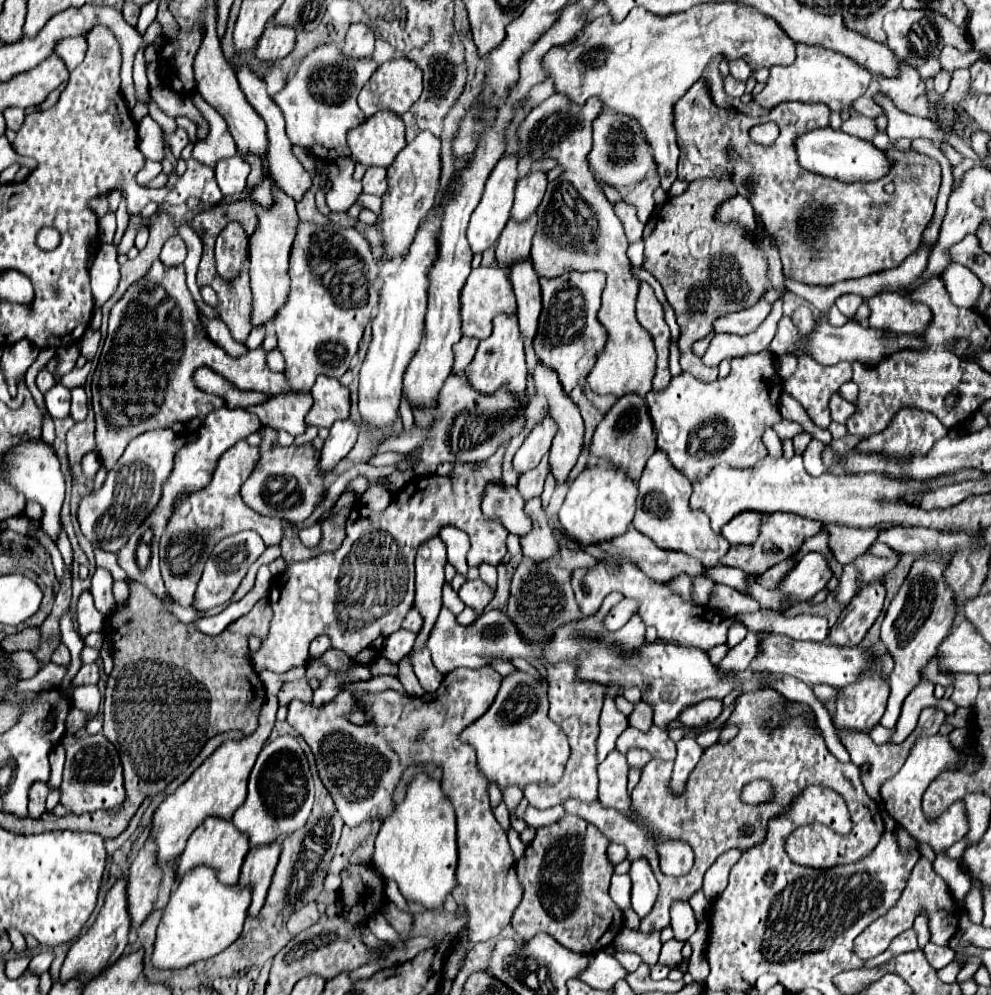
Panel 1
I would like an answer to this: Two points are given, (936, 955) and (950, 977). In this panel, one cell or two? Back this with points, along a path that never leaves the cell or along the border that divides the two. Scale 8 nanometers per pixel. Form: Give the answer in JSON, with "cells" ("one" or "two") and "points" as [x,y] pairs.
{"cells":"two","points":[[937,971],[940,971],[942,967],[946,967],[946,965],[948,965],[950,961],[954,960]]}

